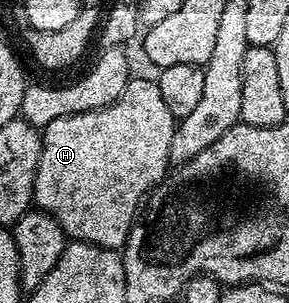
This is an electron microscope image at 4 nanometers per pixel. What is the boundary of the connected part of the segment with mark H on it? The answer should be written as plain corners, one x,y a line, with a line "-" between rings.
130,79
117,101
105,108
55,118
55,122
41,132
41,157
35,174
33,204
57,219
57,224
70,241
97,244
100,248
124,249
143,201
166,179
165,168
170,167
169,151
174,127
171,110
167,110
163,94
159,94
159,86
152,79

